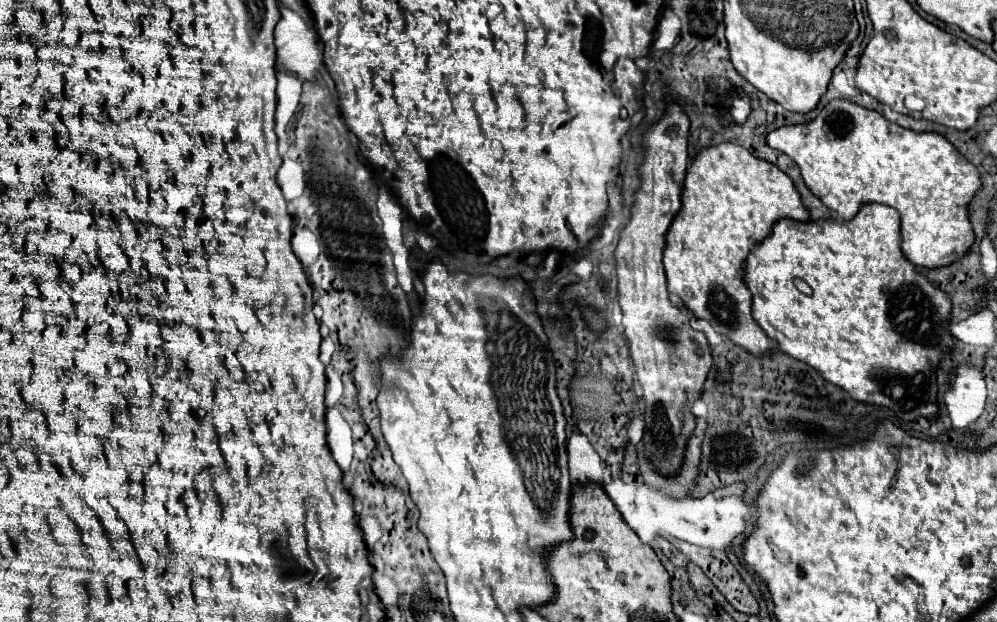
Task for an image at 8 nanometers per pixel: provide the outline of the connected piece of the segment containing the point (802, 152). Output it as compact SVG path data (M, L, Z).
M849 100L829 102L821 114L801 126L783 126L769 132L767 144L793 158L803 174L807 188L837 216L851 220L863 204L881 202L901 214L901 246L905 256L919 268L949 266L965 256L975 242L969 222L969 202L981 188L977 166L965 160L957 148L935 132L913 132L885 120L879 112L867 110Z

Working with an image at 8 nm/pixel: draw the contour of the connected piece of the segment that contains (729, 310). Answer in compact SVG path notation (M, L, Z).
M723 142L719 146L703 148L695 156L685 176L681 202L683 206L667 232L667 248L663 256L669 292L677 294L697 318L707 320L719 334L723 334L731 344L743 348L745 352L753 356L777 352L777 342L765 336L765 332L751 314L751 292L743 282L743 264L749 252L771 234L775 222L783 218L809 222L809 212L803 206L801 196L795 190L791 178L785 172L781 172L775 164L755 158L739 144Z

